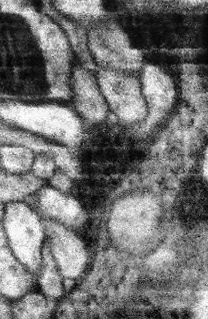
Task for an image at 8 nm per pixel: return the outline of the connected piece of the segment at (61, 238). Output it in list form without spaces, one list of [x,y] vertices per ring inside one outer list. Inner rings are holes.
[[[42,219],[48,244],[64,278],[77,282],[89,270],[92,250],[86,246],[86,240],[78,236],[75,230],[60,223],[60,220]]]

